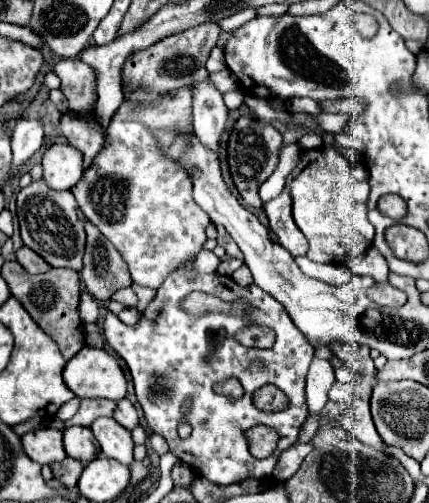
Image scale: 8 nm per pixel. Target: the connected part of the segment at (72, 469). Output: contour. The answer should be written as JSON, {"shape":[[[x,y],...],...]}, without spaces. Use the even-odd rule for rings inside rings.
{"shape":[[[67,457],[65,461],[61,461],[61,463],[57,463],[57,465],[51,465],[51,469],[53,469],[53,477],[59,481],[59,483],[63,483],[65,487],[75,487],[77,485],[77,481],[79,481],[79,477],[81,477],[81,473],[83,473],[83,463],[81,461],[77,461],[77,459],[71,459],[71,457]]]}

